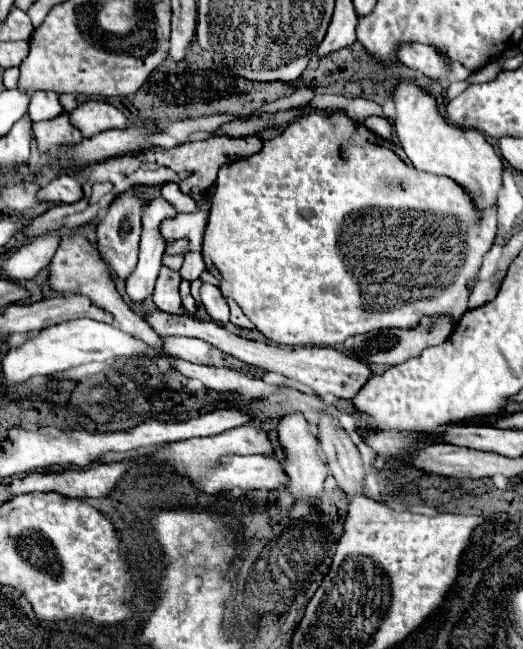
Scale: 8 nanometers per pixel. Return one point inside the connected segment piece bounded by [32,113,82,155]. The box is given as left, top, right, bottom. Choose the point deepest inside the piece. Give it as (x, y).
(51, 134)

